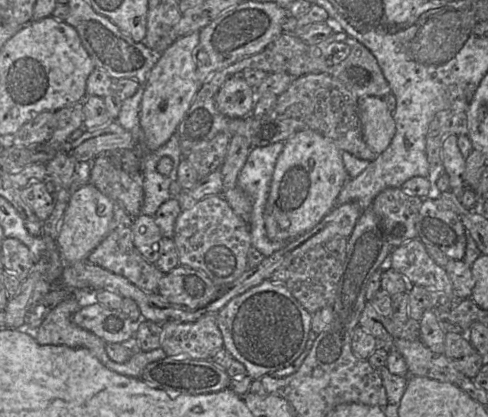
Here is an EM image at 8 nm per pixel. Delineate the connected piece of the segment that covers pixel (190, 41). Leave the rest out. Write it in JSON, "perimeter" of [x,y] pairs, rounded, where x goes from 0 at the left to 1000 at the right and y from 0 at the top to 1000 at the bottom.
{"perimeter":[[[400,74],[367,91],[324,132],[324,144],[297,199],[289,242],[285,281],[291,341],[283,345],[283,365],[316,362],[342,343],[410,216],[416,199],[404,185],[402,161],[402,115],[408,101],[410,77]]]}

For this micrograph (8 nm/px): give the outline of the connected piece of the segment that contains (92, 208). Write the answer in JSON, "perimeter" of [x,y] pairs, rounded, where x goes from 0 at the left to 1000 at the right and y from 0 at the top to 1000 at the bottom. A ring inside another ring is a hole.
{"perimeter":[[[176,441],[143,472],[129,535],[115,573],[135,631],[176,626],[184,607],[234,547],[234,484],[189,441]]]}

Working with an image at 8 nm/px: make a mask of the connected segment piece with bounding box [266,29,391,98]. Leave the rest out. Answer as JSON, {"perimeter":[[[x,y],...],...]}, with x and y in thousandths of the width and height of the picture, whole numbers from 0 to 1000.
{"perimeter":[[[686,72],[664,98],[635,108],[598,79],[578,79],[549,113],[586,149],[586,173],[600,187],[635,177],[666,175],[707,201],[736,235],[746,230],[787,233],[801,221],[768,134],[742,103],[701,72]]]}

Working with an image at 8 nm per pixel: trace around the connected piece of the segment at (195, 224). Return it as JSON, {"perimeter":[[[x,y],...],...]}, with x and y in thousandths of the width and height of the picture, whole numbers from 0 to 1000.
{"perimeter":[[[434,468],[377,501],[359,532],[355,576],[365,600],[369,635],[416,650],[447,688],[467,683],[508,647],[506,614],[516,592],[510,537],[492,523],[455,468]]]}

